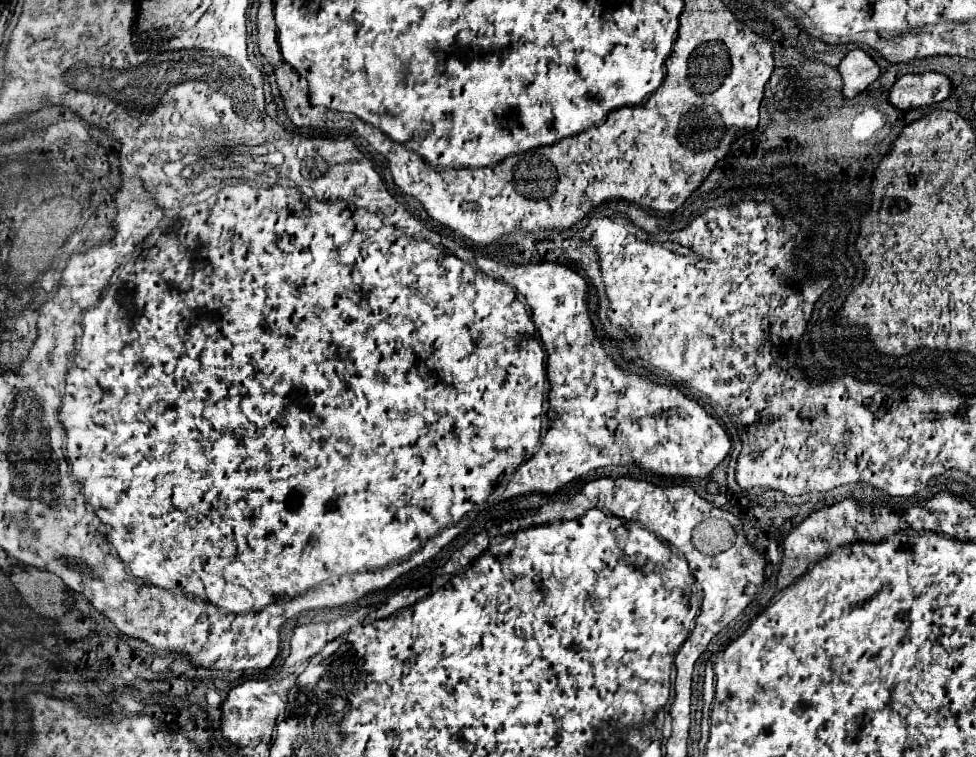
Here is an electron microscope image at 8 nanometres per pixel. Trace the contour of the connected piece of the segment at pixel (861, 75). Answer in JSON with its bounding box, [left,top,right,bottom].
[839,49,881,99]

